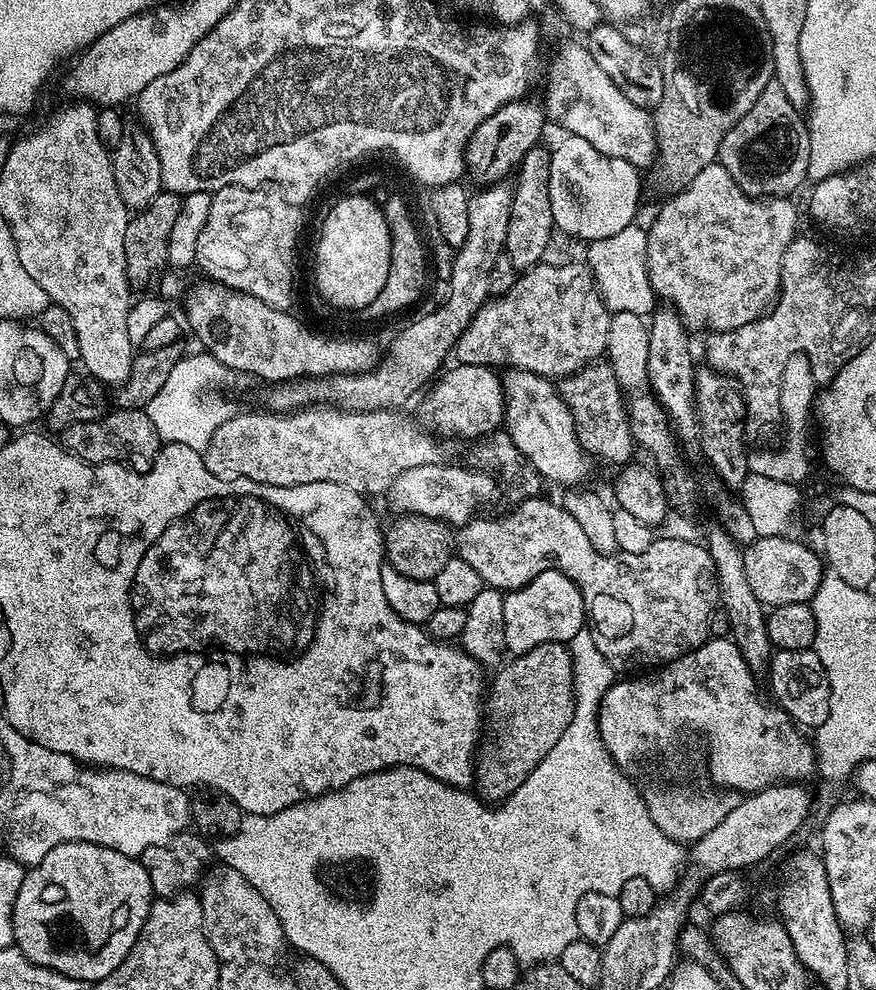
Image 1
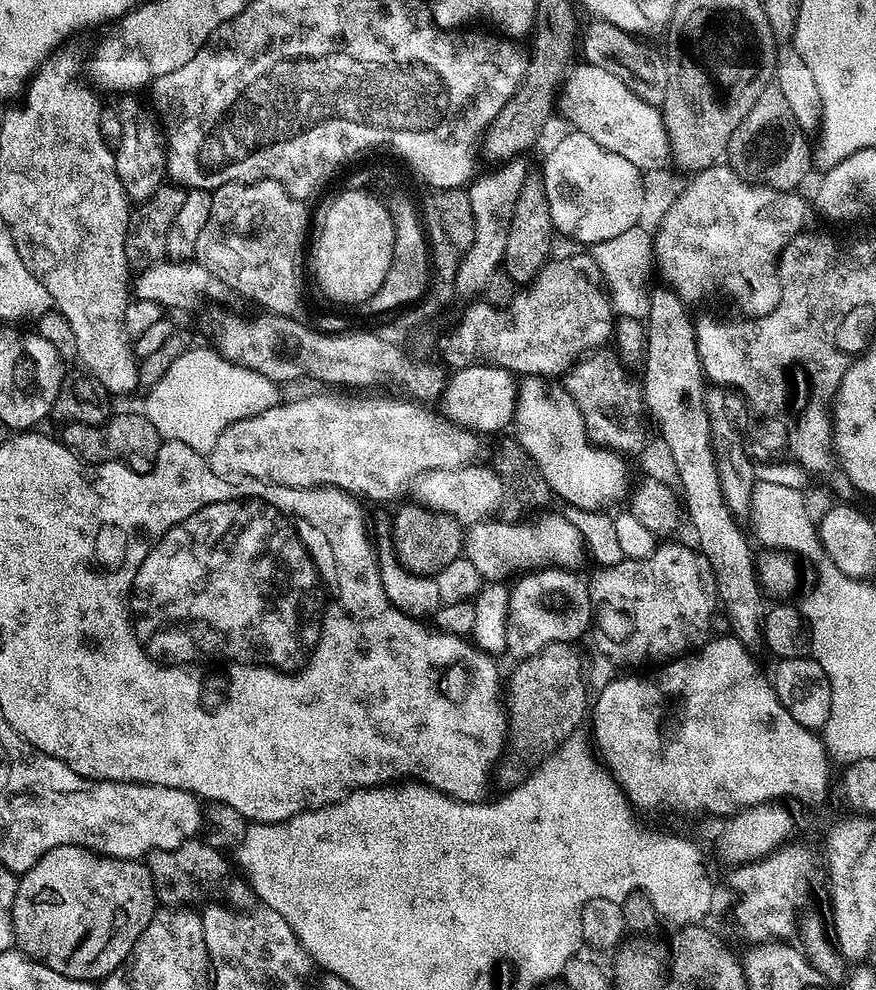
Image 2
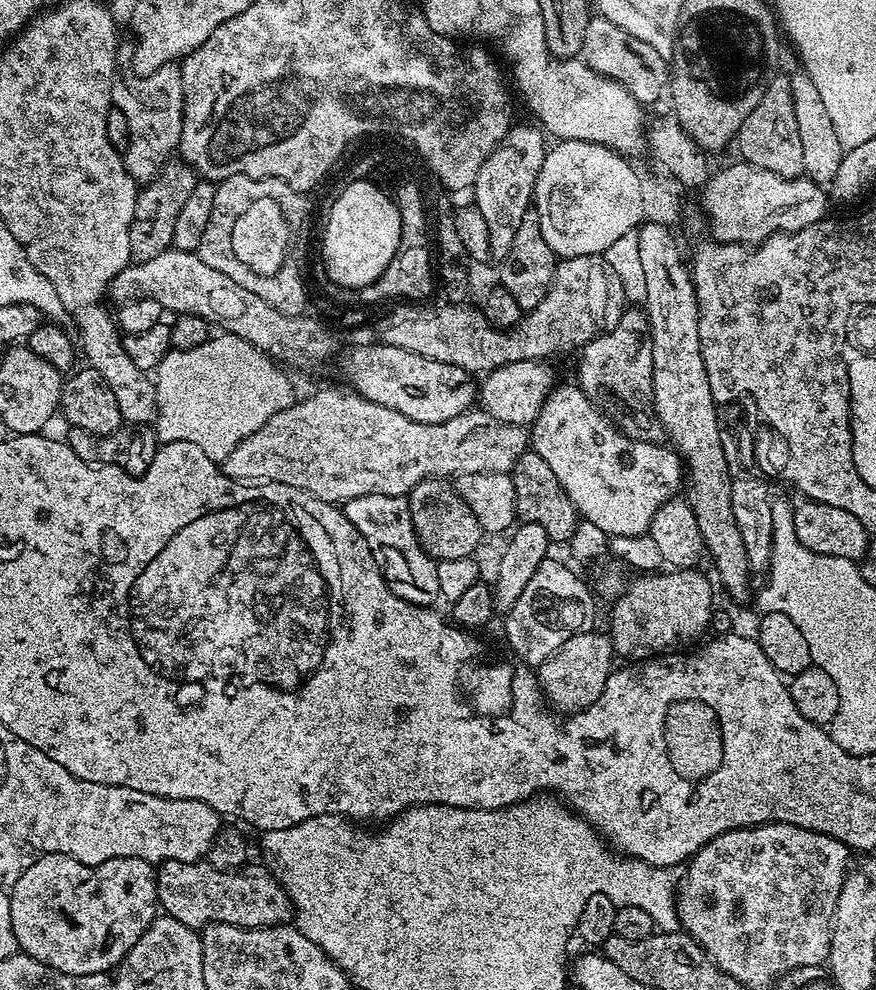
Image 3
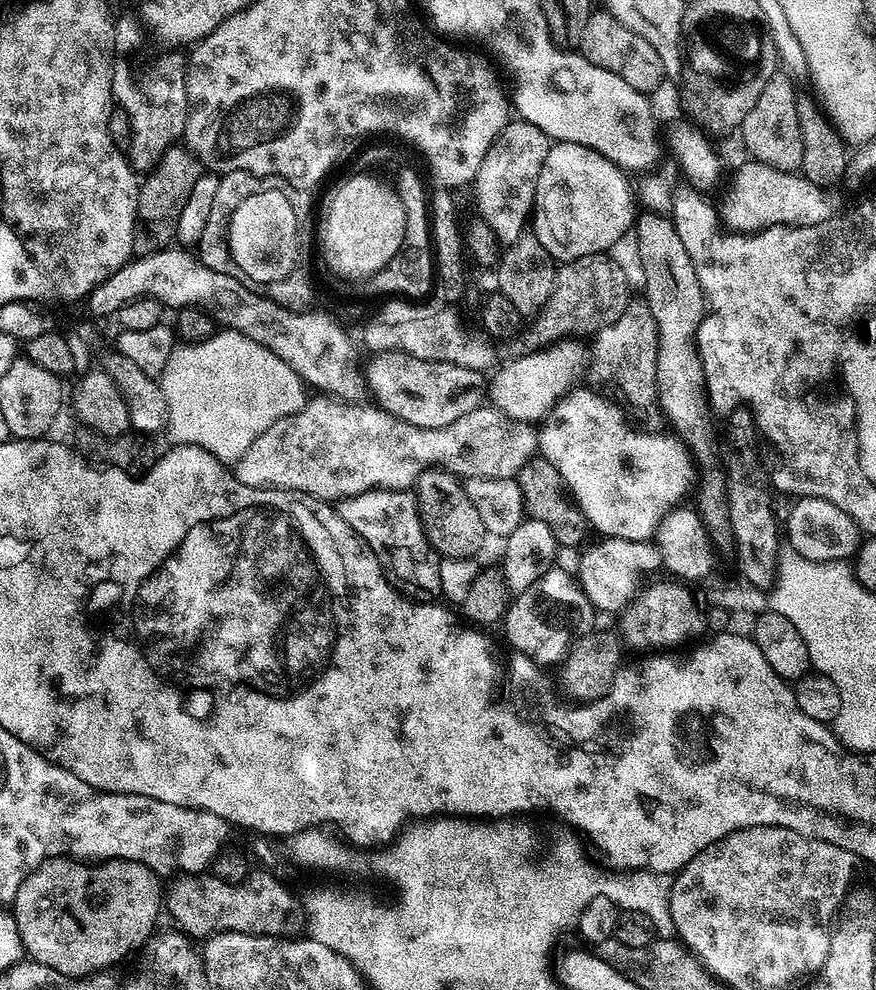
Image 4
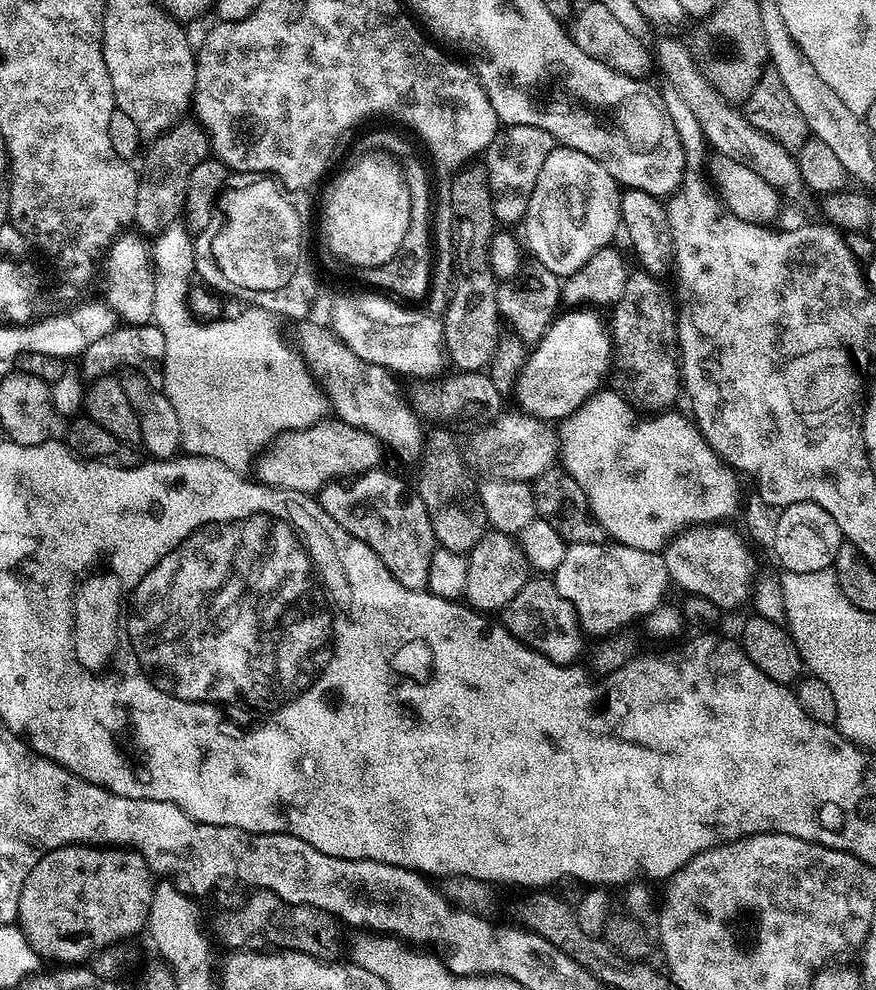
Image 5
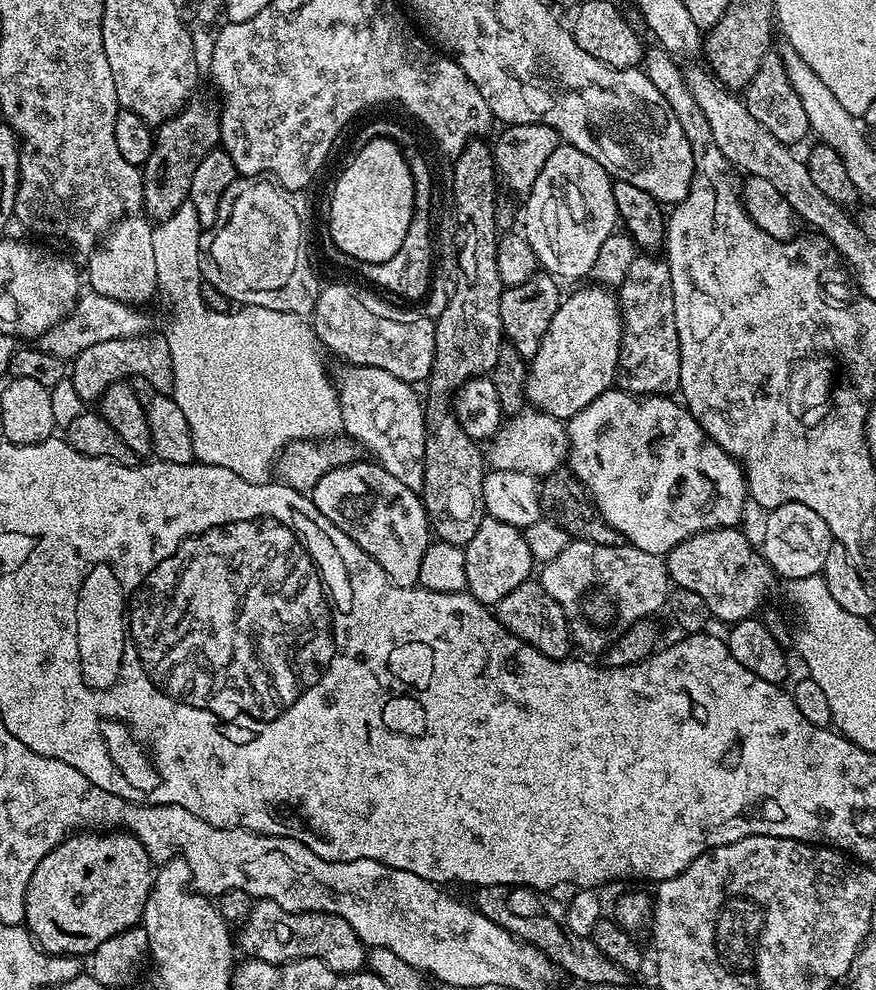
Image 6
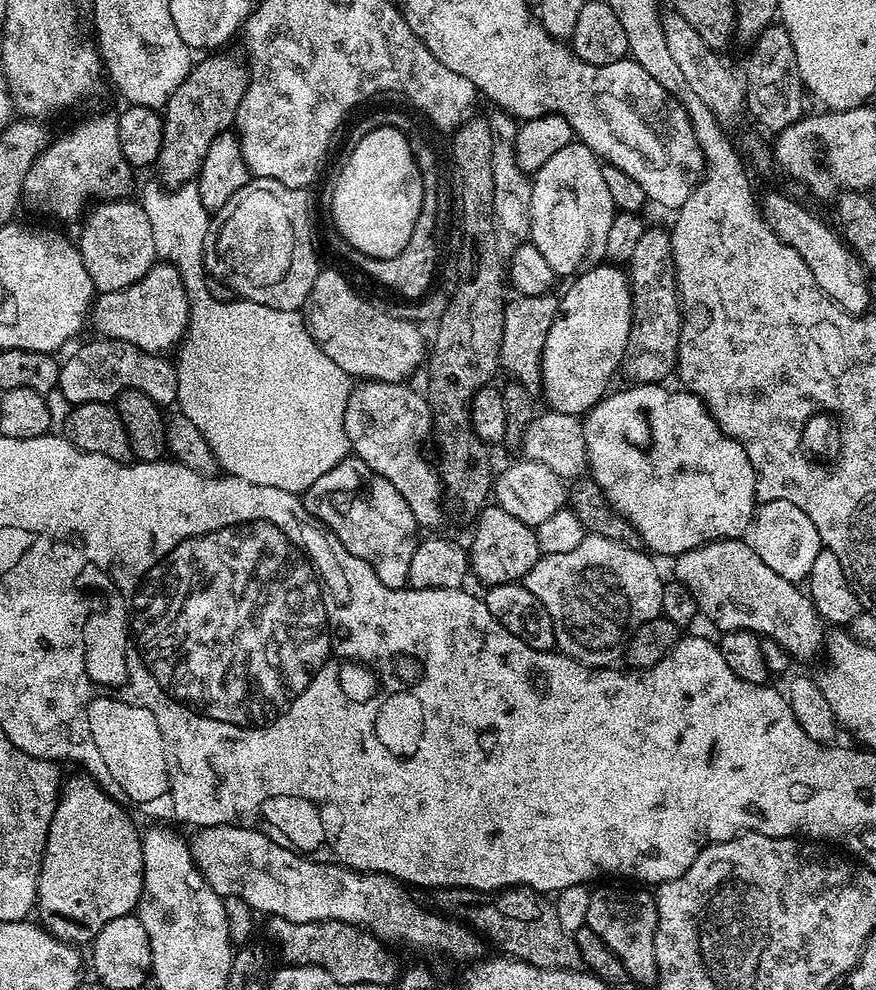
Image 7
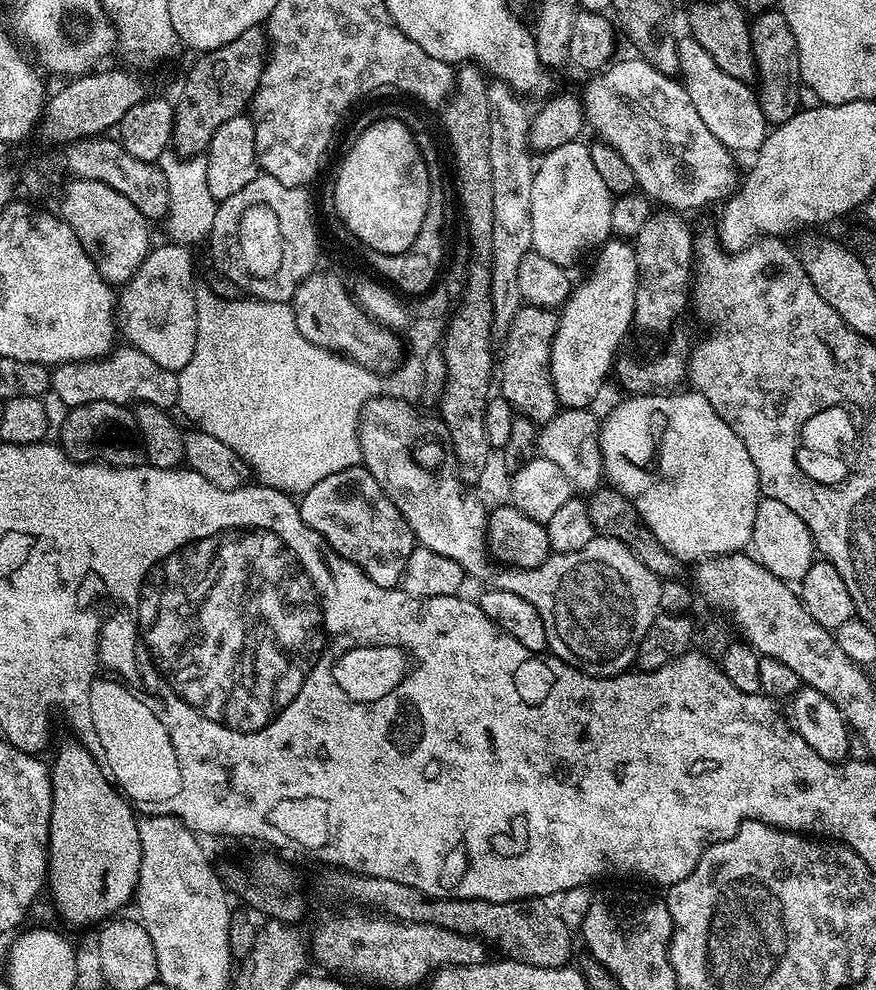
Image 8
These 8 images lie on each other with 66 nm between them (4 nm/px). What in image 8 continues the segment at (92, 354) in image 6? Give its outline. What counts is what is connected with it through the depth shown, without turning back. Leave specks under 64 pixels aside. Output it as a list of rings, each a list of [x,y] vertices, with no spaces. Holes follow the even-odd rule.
[[[131,346],[113,347],[112,351],[98,360],[71,360],[65,364],[55,365],[51,369],[52,386],[51,395],[56,395],[64,403],[65,409],[86,406],[90,402],[114,402],[125,406],[137,404],[153,404],[159,408],[175,409],[178,404],[178,375],[166,370],[166,366],[158,366],[154,358],[142,354],[142,350]]]

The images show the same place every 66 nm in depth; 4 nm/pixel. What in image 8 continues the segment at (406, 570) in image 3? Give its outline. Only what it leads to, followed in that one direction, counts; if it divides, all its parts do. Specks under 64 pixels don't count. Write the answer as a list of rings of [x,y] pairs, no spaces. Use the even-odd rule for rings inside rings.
[[[363,466],[347,468],[338,470],[338,474],[330,474],[330,478],[322,478],[318,486],[310,486],[310,490],[299,497],[298,503],[306,526],[316,531],[341,560],[356,564],[378,586],[394,588],[399,585],[406,570],[406,562],[418,546],[416,535],[410,530],[406,518],[402,518],[398,506],[390,502],[390,498],[374,478],[374,474],[370,474],[367,468]]]

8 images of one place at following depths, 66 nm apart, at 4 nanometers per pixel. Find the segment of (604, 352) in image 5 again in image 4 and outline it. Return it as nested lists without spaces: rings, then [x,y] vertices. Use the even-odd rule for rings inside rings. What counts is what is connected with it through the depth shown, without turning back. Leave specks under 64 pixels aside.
[[[561,338],[504,365],[490,380],[490,400],[494,407],[515,420],[543,421],[548,411],[585,379],[590,348],[576,340],[579,339]]]

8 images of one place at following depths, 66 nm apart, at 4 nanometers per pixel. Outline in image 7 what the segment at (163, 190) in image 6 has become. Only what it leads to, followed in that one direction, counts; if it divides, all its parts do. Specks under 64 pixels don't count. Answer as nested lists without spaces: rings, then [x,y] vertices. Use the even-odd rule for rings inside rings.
[[[208,54],[205,60],[197,59],[193,63],[186,82],[174,90],[163,109],[162,150],[154,172],[169,189],[175,190],[181,184],[193,181],[199,174],[206,150],[210,150],[210,142],[214,142],[219,132],[233,127],[242,94],[246,92],[249,75],[245,61],[216,55],[220,54]]]

